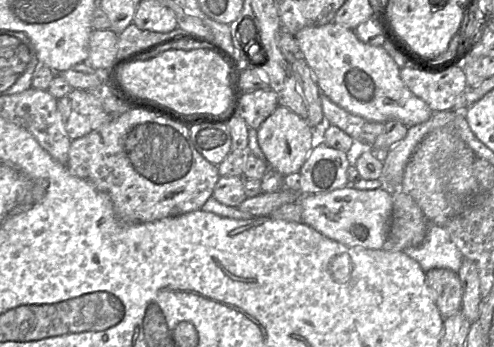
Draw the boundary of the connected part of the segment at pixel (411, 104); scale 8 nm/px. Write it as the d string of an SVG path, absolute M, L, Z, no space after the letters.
M334 22L304 27L294 37L321 93L344 110L370 122L396 120L407 127L426 122L433 115L429 106L405 85L398 65L383 46L363 43L354 30Z

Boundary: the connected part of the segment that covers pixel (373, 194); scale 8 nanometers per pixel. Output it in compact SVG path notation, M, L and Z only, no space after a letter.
M351 187L340 188L327 193L306 194L297 201L302 206L302 222L311 226L324 236L342 243L348 247L363 247L366 249L381 249L387 239L390 229L393 201L388 188L360 190Z

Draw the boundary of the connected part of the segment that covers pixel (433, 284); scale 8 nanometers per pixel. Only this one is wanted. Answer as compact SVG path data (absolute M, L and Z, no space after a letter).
M435 268L426 272L425 277L443 319L460 312L462 286L457 273L448 269Z

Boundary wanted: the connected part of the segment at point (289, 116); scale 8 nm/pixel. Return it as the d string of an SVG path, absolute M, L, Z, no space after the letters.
M278 105L257 129L258 143L272 169L285 176L299 172L311 149L318 141L318 131L285 106Z

